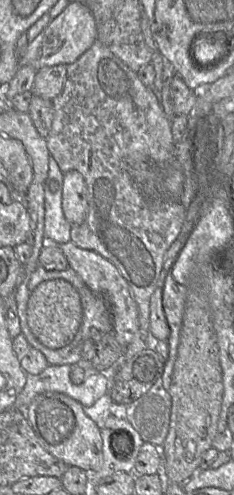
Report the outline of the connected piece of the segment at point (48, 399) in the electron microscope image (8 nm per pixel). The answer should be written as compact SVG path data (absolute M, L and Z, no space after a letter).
M57 392L38 394L26 410L39 444L68 466L78 467L88 474L96 472L102 461L101 429L85 412L85 408L71 397Z

